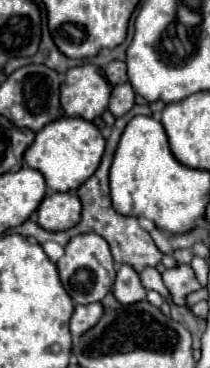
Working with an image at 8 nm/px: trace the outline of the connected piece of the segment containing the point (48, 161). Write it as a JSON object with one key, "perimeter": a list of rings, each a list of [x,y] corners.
{"perimeter":[[[60,117],[42,131],[36,133],[34,143],[24,151],[24,163],[40,171],[46,179],[46,185],[54,191],[76,191],[100,165],[104,153],[104,137],[98,127],[90,121],[76,117]]]}

